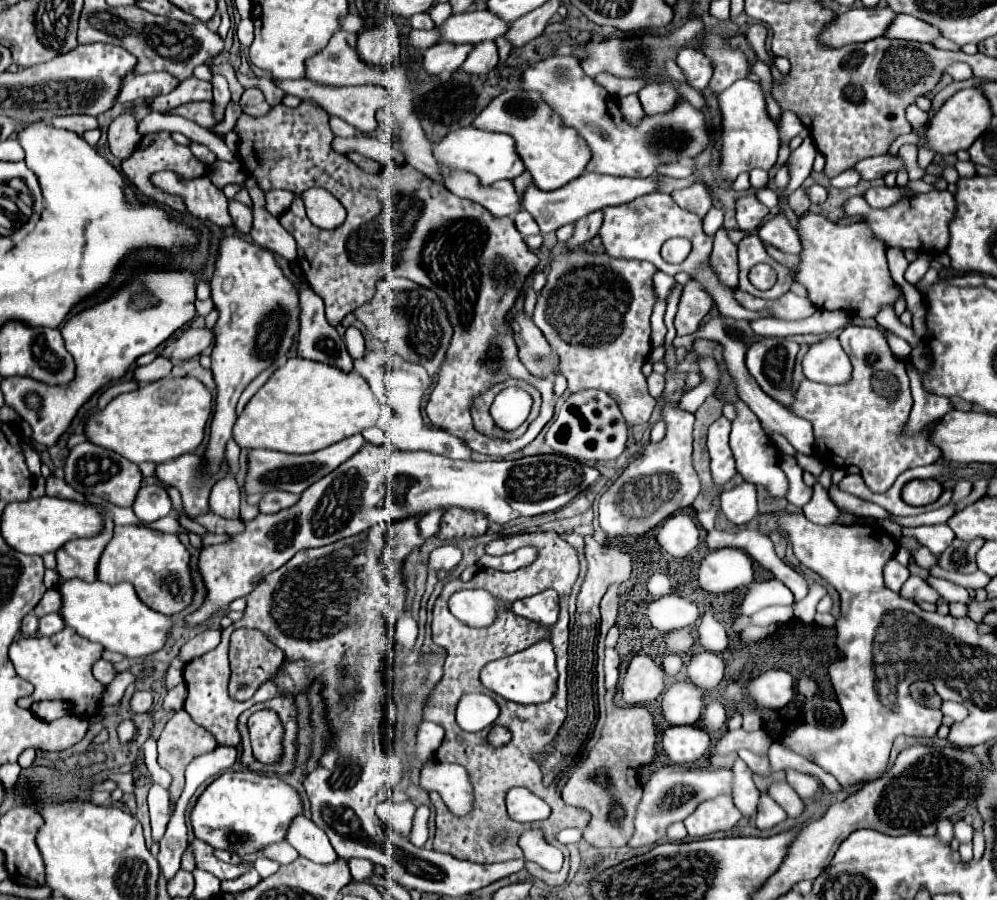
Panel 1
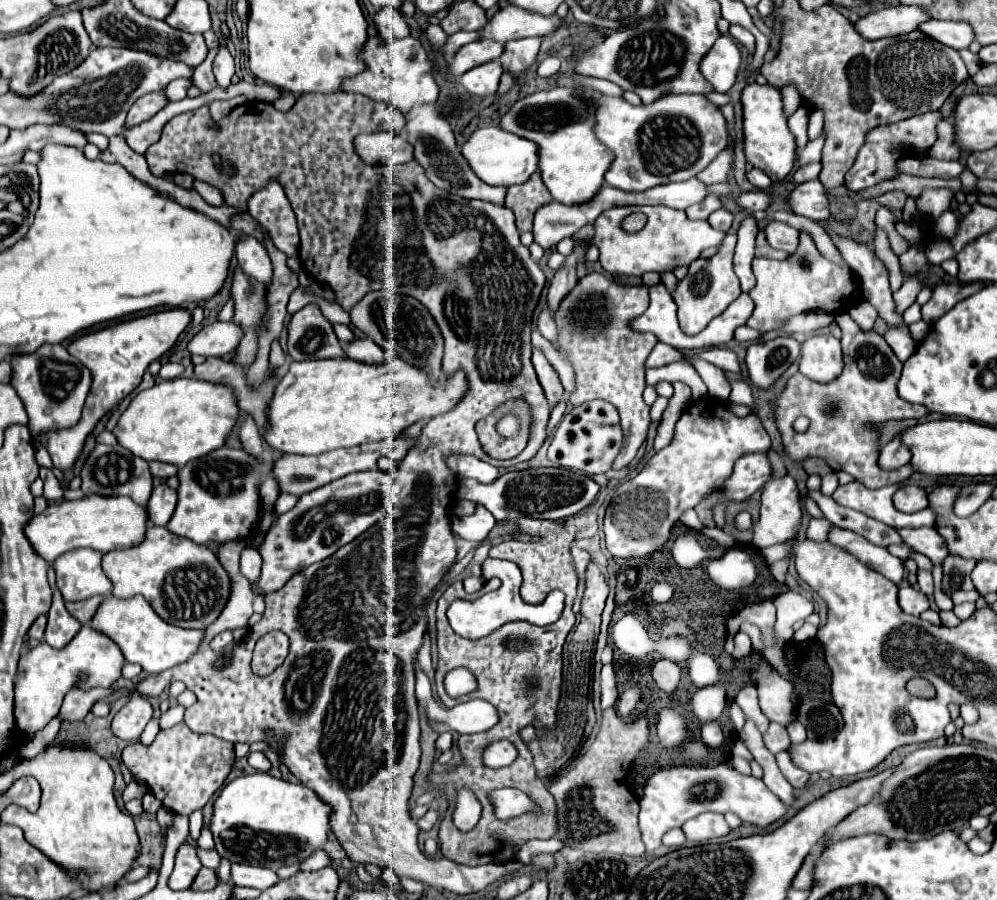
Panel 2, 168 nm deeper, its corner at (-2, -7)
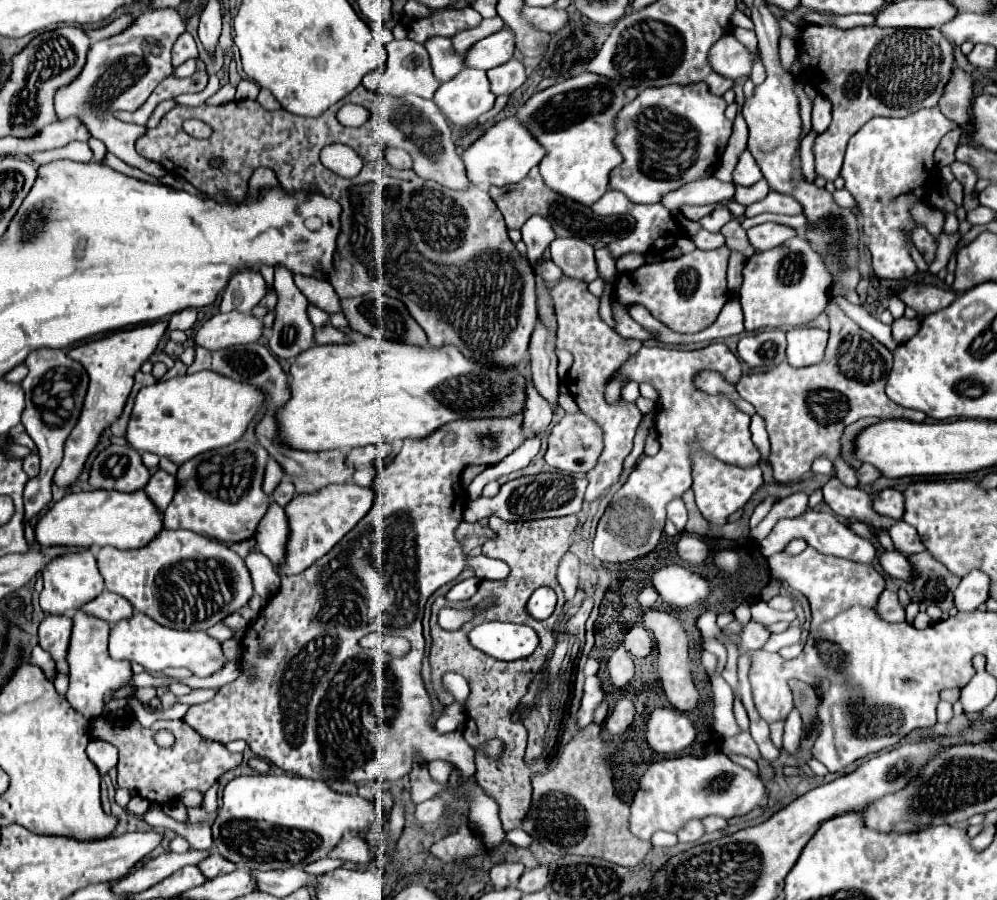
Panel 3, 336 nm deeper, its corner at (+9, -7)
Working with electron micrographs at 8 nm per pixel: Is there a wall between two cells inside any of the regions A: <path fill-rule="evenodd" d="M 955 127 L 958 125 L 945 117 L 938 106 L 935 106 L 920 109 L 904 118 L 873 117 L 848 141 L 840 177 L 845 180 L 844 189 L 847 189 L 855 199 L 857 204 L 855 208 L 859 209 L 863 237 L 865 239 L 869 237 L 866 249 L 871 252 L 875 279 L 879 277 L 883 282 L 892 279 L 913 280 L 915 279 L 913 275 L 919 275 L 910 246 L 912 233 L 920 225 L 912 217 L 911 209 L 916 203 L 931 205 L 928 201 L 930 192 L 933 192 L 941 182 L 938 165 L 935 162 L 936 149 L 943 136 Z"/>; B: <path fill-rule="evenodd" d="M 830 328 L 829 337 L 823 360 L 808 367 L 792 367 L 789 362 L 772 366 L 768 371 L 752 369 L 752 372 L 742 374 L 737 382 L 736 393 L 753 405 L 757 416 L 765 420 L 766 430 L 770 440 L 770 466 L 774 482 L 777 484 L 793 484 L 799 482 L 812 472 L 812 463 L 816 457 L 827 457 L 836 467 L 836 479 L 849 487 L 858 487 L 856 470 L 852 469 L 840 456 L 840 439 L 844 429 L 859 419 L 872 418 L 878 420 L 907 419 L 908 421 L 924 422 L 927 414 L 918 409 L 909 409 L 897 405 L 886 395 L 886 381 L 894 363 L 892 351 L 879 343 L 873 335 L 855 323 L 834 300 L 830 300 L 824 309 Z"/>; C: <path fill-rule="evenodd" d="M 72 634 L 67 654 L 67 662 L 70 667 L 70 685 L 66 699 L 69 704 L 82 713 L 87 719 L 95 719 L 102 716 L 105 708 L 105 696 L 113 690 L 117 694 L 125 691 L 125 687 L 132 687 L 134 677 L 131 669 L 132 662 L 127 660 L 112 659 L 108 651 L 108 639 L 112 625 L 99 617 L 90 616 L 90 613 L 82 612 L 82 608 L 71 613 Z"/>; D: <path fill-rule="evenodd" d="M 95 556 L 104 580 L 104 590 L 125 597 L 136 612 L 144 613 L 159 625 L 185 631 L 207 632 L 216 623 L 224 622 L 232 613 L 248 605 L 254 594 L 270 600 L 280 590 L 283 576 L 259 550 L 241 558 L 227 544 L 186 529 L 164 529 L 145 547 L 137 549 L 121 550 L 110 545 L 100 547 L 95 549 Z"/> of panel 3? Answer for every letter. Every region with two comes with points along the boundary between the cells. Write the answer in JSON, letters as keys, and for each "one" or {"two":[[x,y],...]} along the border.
{"A":"one","B":"one","C":"one","D":{"two":[[244,558],[243,560],[248,568],[254,593]]}}

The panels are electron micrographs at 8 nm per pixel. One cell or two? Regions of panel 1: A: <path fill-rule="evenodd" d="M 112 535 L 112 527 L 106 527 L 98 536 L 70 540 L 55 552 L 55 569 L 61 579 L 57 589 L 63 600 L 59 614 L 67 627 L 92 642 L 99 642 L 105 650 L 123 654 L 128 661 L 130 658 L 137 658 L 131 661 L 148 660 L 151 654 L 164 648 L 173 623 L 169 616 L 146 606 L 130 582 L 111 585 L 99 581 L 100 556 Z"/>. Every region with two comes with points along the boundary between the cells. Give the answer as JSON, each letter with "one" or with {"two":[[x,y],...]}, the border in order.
{"A":{"two":[[61,581],[74,577],[79,577],[86,581],[98,581]]}}

